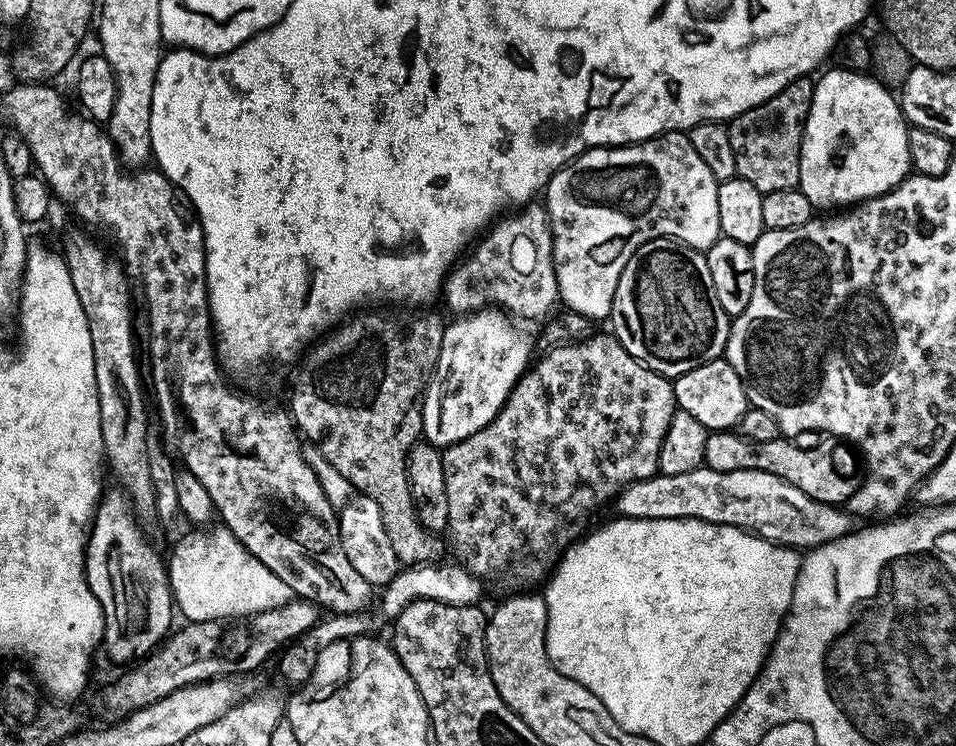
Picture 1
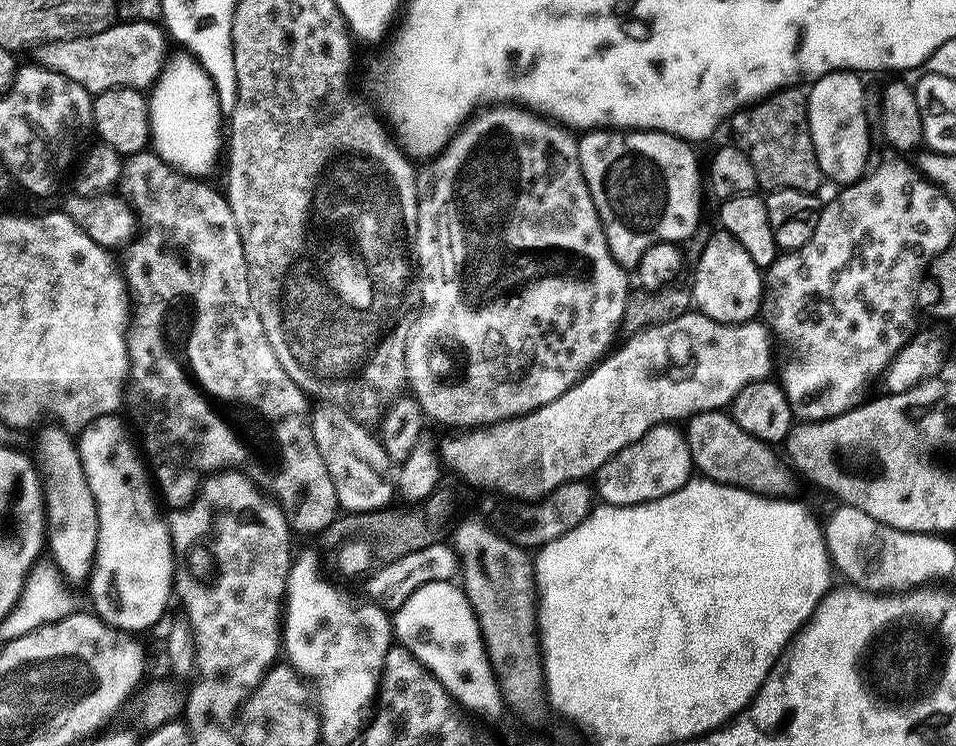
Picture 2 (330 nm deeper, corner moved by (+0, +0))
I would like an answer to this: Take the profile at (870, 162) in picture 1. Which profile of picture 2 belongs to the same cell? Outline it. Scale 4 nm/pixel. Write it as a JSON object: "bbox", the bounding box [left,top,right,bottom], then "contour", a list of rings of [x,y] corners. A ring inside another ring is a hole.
{"bbox":[807,70,868,186],"contour":[[[851,70],[827,72],[807,89],[808,125],[818,158],[818,166],[825,177],[847,186],[864,175],[868,164],[868,134],[866,114],[863,112],[865,81]]]}

